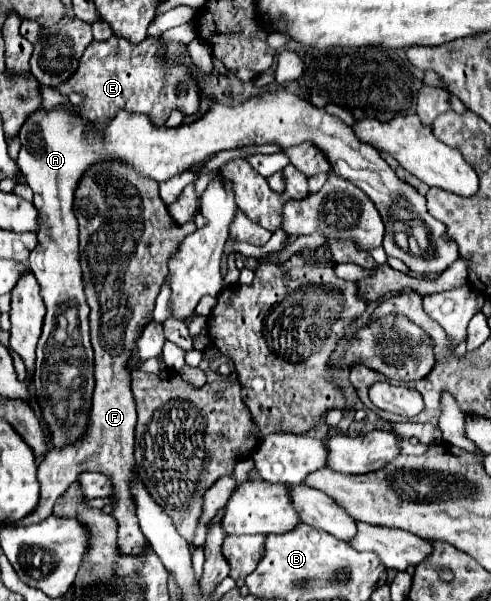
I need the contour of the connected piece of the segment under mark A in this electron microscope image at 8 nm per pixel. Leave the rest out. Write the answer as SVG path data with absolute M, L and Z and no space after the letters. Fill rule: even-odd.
M275 90L275 92L265 92L265 94L257 94L253 98L249 98L243 106L231 108L231 106L221 106L221 104L211 104L209 112L191 122L191 124L183 124L177 128L167 128L167 126L153 126L153 122L141 114L127 114L127 112L119 112L105 128L103 132L93 132L91 126L85 126L81 116L71 116L69 112L65 112L63 108L51 110L51 112L43 112L37 110L33 112L25 126L19 132L19 140L21 140L21 152L17 158L17 166L21 166L21 174L25 176L27 186L33 190L33 204L37 204L41 218L43 218L43 230L37 232L39 238L39 246L37 250L33 250L31 254L31 270L41 286L41 296L45 300L47 306L47 316L43 322L43 334L37 342L37 362L35 362L35 374L33 374L33 386L35 386L35 398L39 402L41 414L49 426L49 434L51 434L51 442L53 446L61 448L65 444L71 444L75 440L79 440L87 428L89 422L89 410L91 410L91 396L93 396L93 348L91 348L91 338L89 338L89 306L85 302L85 292L83 292L83 280L81 280L81 266L79 266L79 230L77 230L77 220L73 216L73 194L77 188L79 178L83 176L83 172L101 162L101 160L121 160L127 166L131 166L133 170L157 180L157 182L165 182L175 174L181 174L183 170L189 168L197 168L197 164L201 164L207 156L211 158L213 154L221 152L221 150L233 150L233 148L243 148L243 146L253 146L253 144L279 144L281 148L289 148L289 146L297 146L301 142L313 142L319 150L325 152L325 156L329 158L333 172L343 176L345 180L351 180L357 188L361 188L377 206L383 222L385 222L385 238L383 238L383 250L389 256L395 256L399 260L403 260L407 264L409 270L421 274L421 276L435 276L441 274L443 270L447 270L457 258L459 258L459 248L455 242L447 240L447 230L445 224L435 220L425 206L425 196L419 194L413 186L409 186L407 182L399 180L397 174L391 170L391 166L381 158L381 154L377 152L377 148L361 142L353 130L341 122L337 116L327 114L323 108L315 108L309 100L303 100L287 90ZM399 196L409 204L409 210L413 212L415 218L419 218L427 232L429 232L429 242L431 248L435 248L435 254L431 252L429 258L421 258L421 256L413 256L409 252L403 252L395 240L393 240L393 220L391 220L391 206L399 200ZM75 318L75 324L69 326L69 320Z

